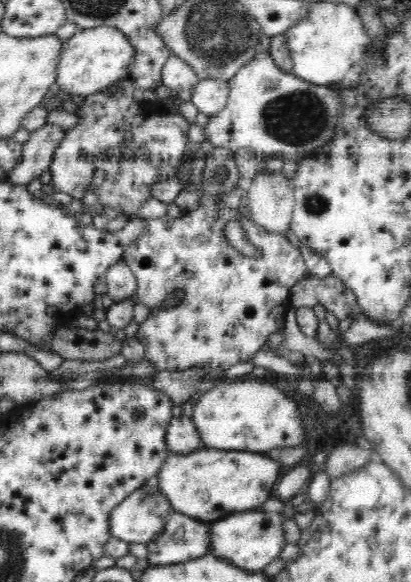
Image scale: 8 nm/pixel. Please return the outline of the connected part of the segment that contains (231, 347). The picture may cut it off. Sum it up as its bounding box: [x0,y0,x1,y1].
[122,147,309,378]

